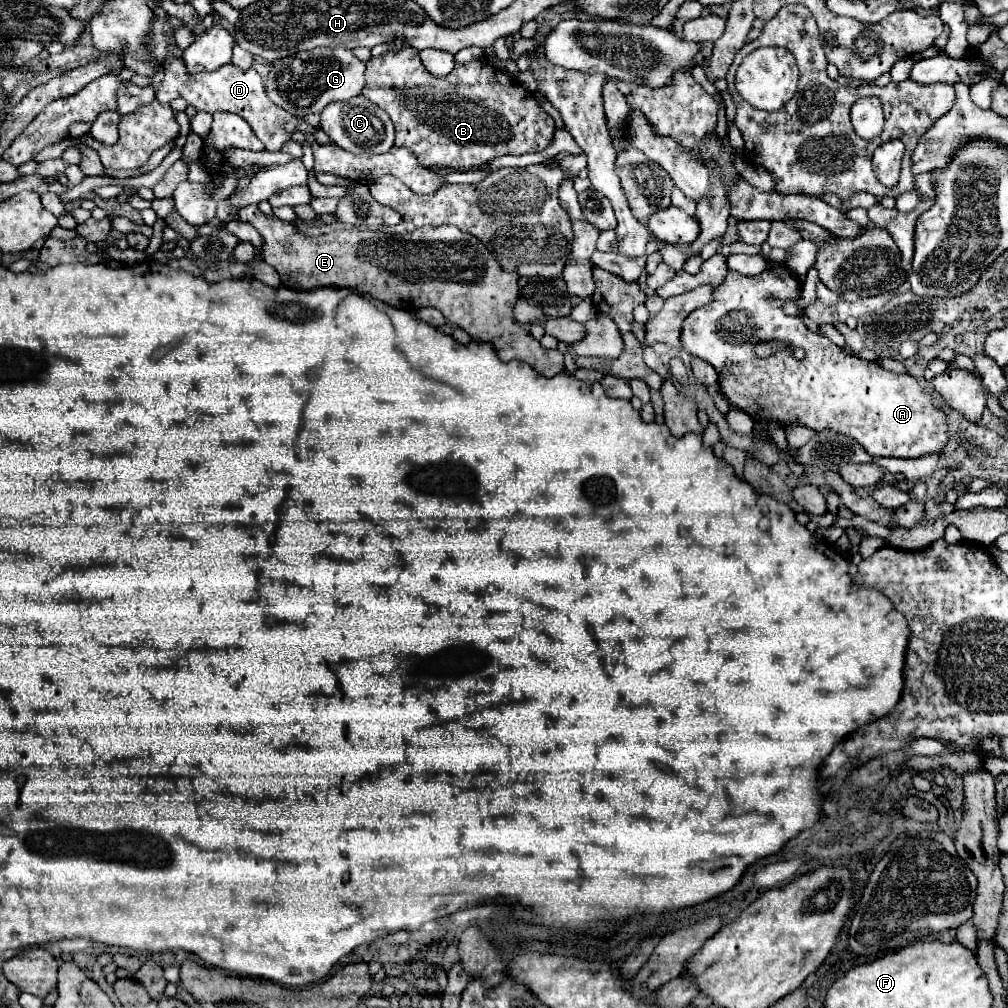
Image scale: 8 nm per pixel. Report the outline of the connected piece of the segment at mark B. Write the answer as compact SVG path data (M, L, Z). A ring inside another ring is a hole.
M406 46L400 52L386 52L366 62L366 86L362 94L390 114L396 128L394 144L412 148L412 152L428 168L470 170L470 168L480 168L488 160L498 156L538 152L552 142L552 136L556 130L552 116L538 106L534 96L524 86L514 84L508 74L496 70L486 60L456 64L452 74L448 74L446 78L436 78L428 74L424 64L420 62L418 50L412 50L410 46ZM422 112L426 112L432 118L432 124L420 118Z

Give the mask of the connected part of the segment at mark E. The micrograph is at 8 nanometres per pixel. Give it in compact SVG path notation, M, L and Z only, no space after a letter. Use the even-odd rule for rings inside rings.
M256 204L236 214L240 220L256 226L264 236L262 258L276 268L286 288L352 288L394 308L416 310L432 306L438 308L448 322L466 330L472 340L490 342L504 362L526 362L546 378L564 370L562 354L542 348L540 342L514 320L512 310L518 300L520 276L502 270L476 236L456 226L422 226L408 234L390 236L372 230L336 230L324 236L306 236L292 222L262 214Z

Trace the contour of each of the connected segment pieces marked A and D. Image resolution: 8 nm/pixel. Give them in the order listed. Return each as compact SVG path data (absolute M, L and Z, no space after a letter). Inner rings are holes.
M772 266L772 268L764 270L764 272L758 274L758 276L744 276L744 274L740 274L740 272L730 270L728 276L724 278L724 282L714 288L714 292L712 292L712 302L710 302L708 306L704 306L704 308L694 310L694 312L684 320L684 324L682 324L682 348L684 348L688 354L692 354L692 356L704 358L706 362L710 362L710 364L716 368L716 372L718 372L718 382L720 382L720 392L722 392L736 408L744 410L746 414L750 414L750 416L758 422L758 426L756 426L754 432L760 434L760 438L768 438L768 440L770 440L770 436L760 430L760 426L762 426L764 422L768 422L768 420L776 420L776 422L780 422L780 424L784 424L784 426L790 424L790 422L802 422L804 426L808 426L808 428L812 428L812 430L830 428L830 430L834 430L834 432L846 434L846 436L854 438L856 442L860 442L872 456L920 458L920 456L926 456L926 454L932 454L932 452L940 452L940 450L946 446L946 416L944 416L944 412L942 412L940 408L936 408L936 406L930 402L930 398L924 394L924 388L916 382L916 378L912 378L910 374L894 374L894 372L890 372L890 370L880 368L880 366L874 364L874 362L866 362L866 360L848 356L848 354L844 354L836 344L832 344L828 338L822 338L820 334L810 332L810 330L806 328L806 324L802 322L802 316L786 316L784 310L782 310L782 304L784 304L786 300L794 300L794 302L796 302L798 298L800 298L800 282L796 280L796 276L794 276L786 266ZM766 340L782 340L782 342L788 342L790 348L786 348L786 350L782 350L782 352L776 352L776 354L770 356L770 358L756 358L754 352L752 352L752 350L754 350L752 346L756 346L758 342L766 342ZM796 348L802 348L802 350L806 352L804 360L796 360L796 358L794 358L792 352L794 352Z
M168 58L164 62L164 80L156 88L156 98L160 102L170 102L178 96L188 100L188 104L194 106L196 110L204 110L210 114L222 110L242 116L270 152L278 152L280 146L290 140L290 134L296 132L296 118L282 110L280 106L276 106L266 96L264 82L254 68L238 70L234 64L224 64L214 72L200 72L196 76L188 76L182 58Z

